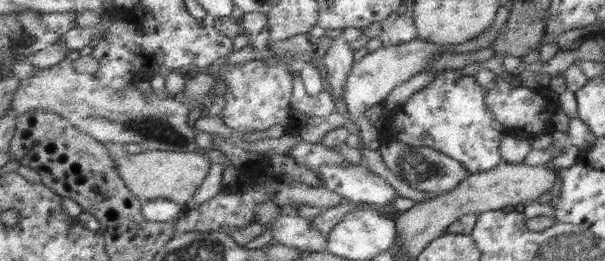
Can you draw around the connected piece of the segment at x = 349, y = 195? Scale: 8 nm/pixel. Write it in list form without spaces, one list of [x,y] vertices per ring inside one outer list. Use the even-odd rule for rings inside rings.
[[[364,163],[325,164],[320,165],[317,170],[325,182],[325,187],[341,194],[346,201],[384,206],[391,204],[392,200],[399,196],[394,186],[371,172]]]

